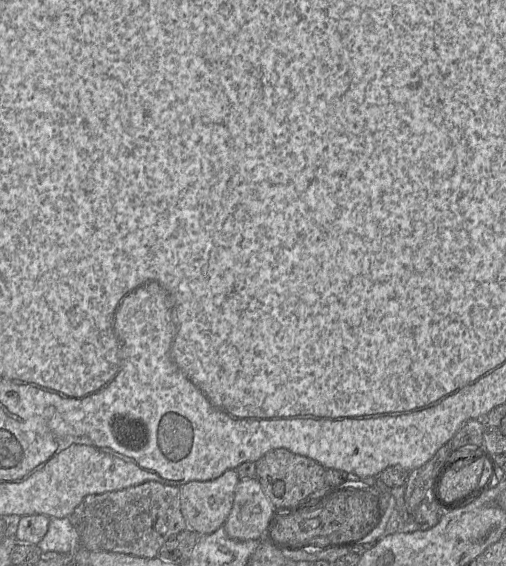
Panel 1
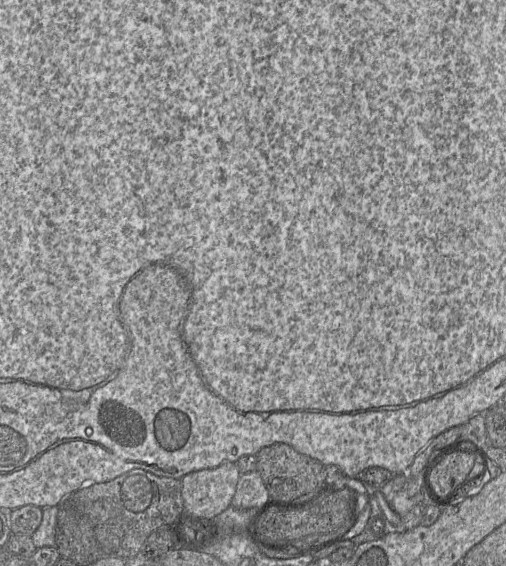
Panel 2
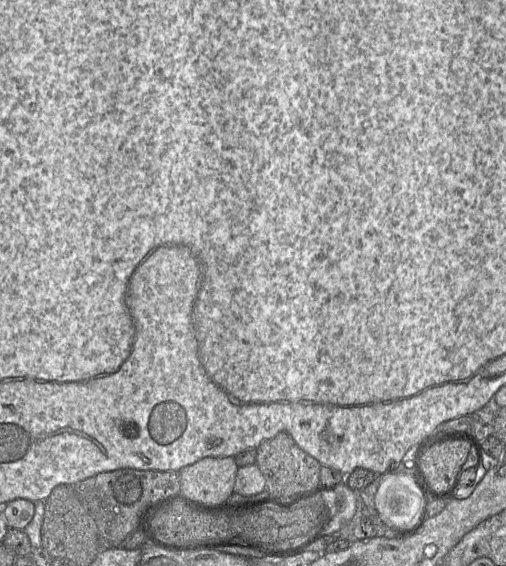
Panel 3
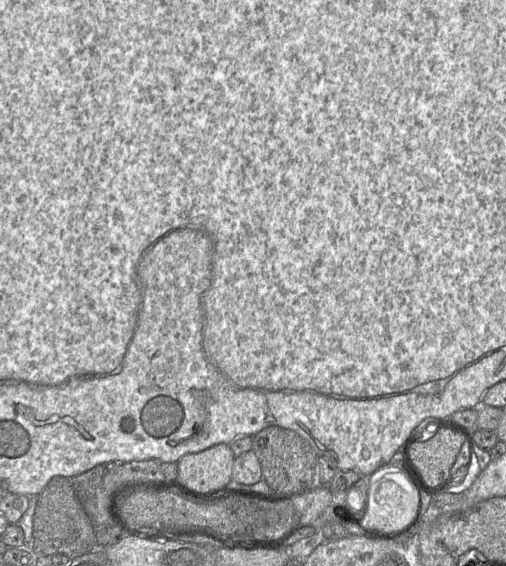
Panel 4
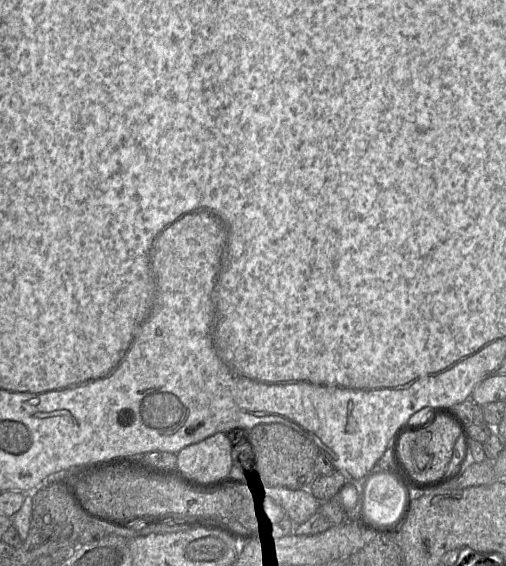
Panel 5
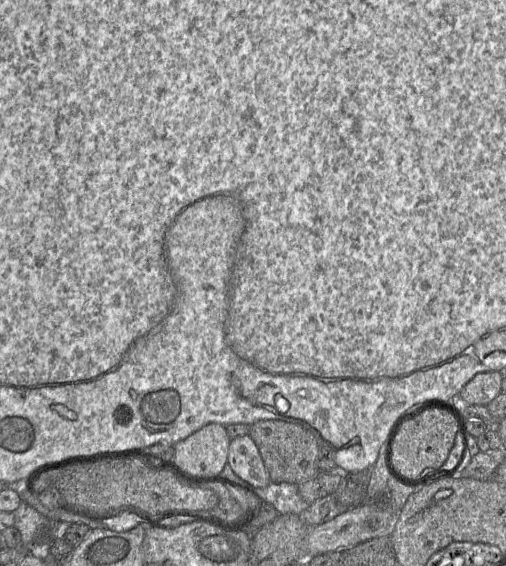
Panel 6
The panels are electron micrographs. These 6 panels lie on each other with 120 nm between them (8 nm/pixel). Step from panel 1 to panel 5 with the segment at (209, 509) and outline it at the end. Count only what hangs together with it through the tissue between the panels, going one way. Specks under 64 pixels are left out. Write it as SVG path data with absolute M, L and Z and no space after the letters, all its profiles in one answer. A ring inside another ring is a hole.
M217 432L176 453L175 469L183 477L197 484L224 480L231 472L232 448L228 433Z

